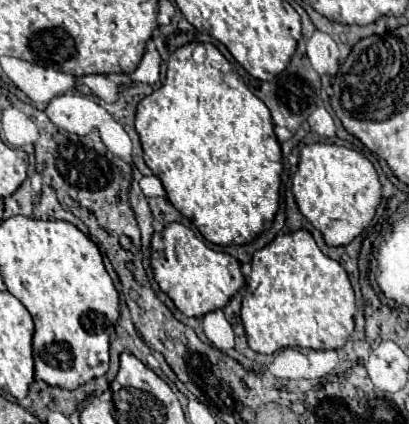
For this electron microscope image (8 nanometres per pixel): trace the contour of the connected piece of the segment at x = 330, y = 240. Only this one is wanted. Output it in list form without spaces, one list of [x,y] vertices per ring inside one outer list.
[[[312,143],[300,151],[298,169],[292,179],[292,193],[300,213],[322,233],[330,247],[348,245],[370,225],[380,205],[380,189],[374,165],[348,147]]]

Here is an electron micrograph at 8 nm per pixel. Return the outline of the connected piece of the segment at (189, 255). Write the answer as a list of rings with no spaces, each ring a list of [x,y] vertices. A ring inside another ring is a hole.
[[[168,223],[160,233],[152,235],[150,265],[160,289],[186,317],[204,317],[210,311],[222,309],[244,285],[240,263],[232,255],[210,249],[192,229],[180,223]]]

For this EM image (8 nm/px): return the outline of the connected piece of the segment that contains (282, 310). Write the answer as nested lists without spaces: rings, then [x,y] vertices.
[[[306,229],[276,237],[264,249],[254,253],[252,277],[246,285],[240,317],[244,323],[248,345],[256,353],[272,355],[274,351],[288,349],[288,347],[316,349],[316,351],[340,349],[354,333],[354,313],[356,313],[356,299],[354,299],[354,291],[344,267],[338,261],[328,259],[318,249],[314,237]]]

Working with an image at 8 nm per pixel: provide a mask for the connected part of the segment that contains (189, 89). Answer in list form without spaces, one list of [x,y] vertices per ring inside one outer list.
[[[190,43],[190,45],[184,45],[180,49],[176,49],[172,55],[170,55],[170,61],[168,61],[168,71],[166,71],[166,79],[162,83],[160,89],[156,89],[154,93],[150,93],[148,97],[144,97],[140,103],[138,103],[138,111],[136,111],[136,131],[140,135],[140,141],[142,141],[142,149],[144,149],[144,161],[146,165],[152,169],[152,173],[162,181],[164,189],[166,189],[166,197],[168,201],[184,215],[188,217],[196,227],[198,231],[202,233],[202,237],[210,243],[216,243],[216,245],[244,245],[244,243],[250,243],[256,235],[260,235],[262,231],[270,229],[272,227],[272,221],[274,221],[274,215],[278,211],[278,201],[280,201],[280,173],[282,173],[282,153],[280,153],[280,143],[274,135],[274,123],[272,123],[272,117],[270,117],[270,111],[268,107],[244,85],[243,79],[239,76],[233,65],[230,65],[230,61],[212,45],[212,43],[206,43],[204,49],[206,49],[206,57],[202,63],[196,63],[192,59],[192,51],[196,49],[196,43]]]

